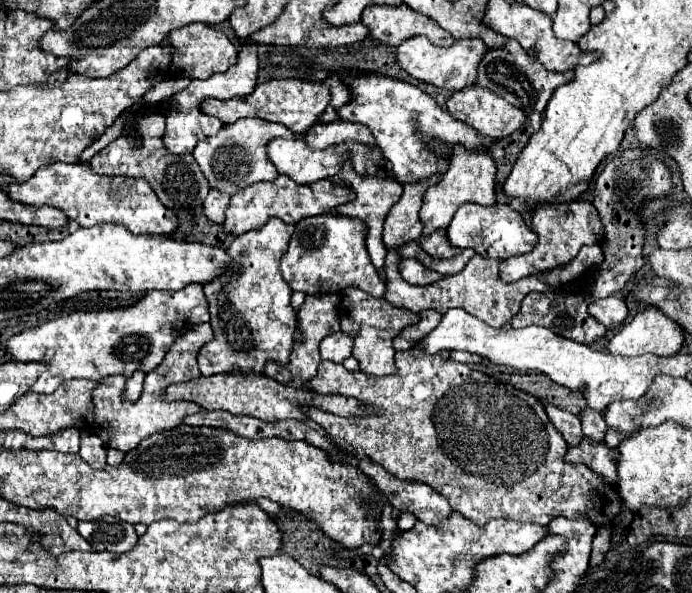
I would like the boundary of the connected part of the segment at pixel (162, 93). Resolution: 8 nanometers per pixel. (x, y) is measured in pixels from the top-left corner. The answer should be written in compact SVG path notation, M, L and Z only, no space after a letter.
M187 77L165 79L165 81L157 83L157 85L143 97L143 101L147 101L147 103L159 103L159 101L165 101L165 99L169 99L171 95L175 95L175 93L187 89L189 83L191 83L191 79L187 79Z

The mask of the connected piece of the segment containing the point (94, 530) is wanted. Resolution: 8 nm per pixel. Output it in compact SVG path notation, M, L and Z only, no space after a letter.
M103 517L97 521L79 521L79 535L91 543L95 551L111 551L111 553L127 553L137 543L137 533L133 525Z

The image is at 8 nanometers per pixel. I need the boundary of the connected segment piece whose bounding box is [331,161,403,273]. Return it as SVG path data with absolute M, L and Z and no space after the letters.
M349 161L343 165L343 171L337 177L341 181L345 181L345 185L355 191L355 199L351 203L345 203L345 205L339 205L339 207L331 209L331 213L341 213L341 215L347 215L347 217L357 217L357 219L361 219L367 225L367 229L369 229L369 233L367 233L367 251L371 255L371 261L373 261L375 269L383 273L383 263L385 263L385 245L381 241L383 221L385 221L389 209L399 201L399 195L401 195L403 187L395 179L369 179L369 177L361 177L361 175L357 175L353 171Z

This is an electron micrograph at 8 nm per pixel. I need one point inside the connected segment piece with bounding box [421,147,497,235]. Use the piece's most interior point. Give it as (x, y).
(471, 177)

